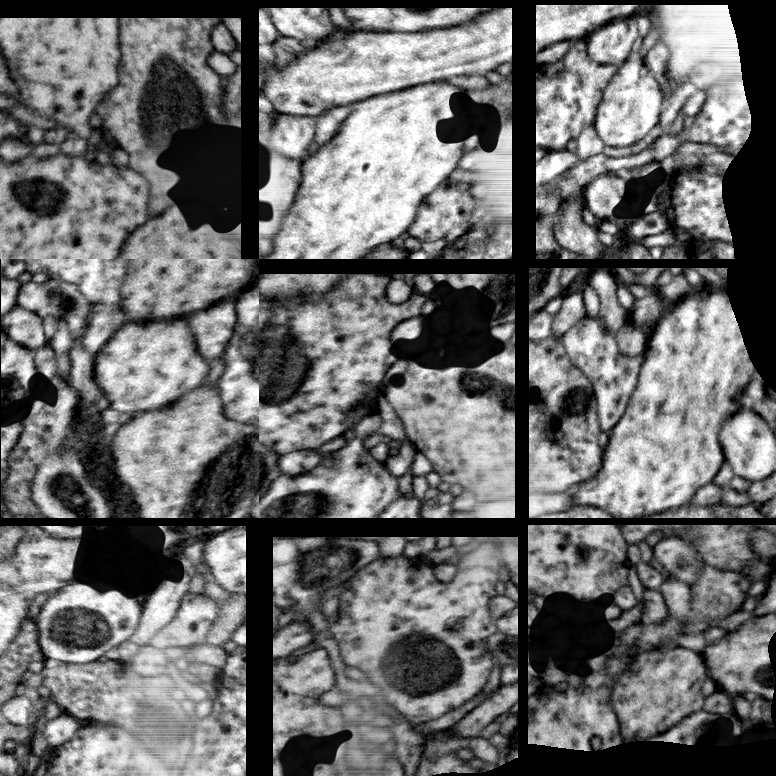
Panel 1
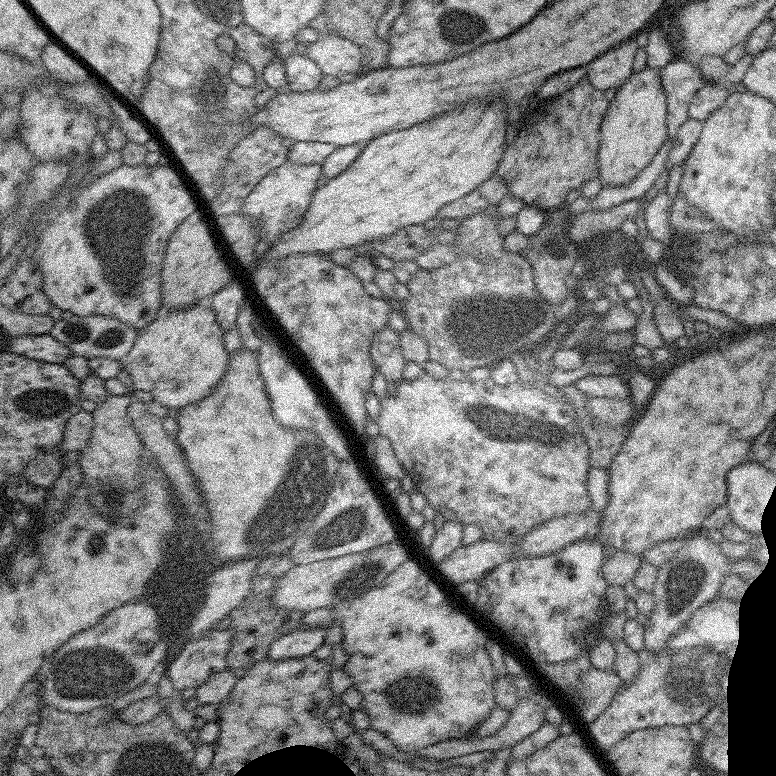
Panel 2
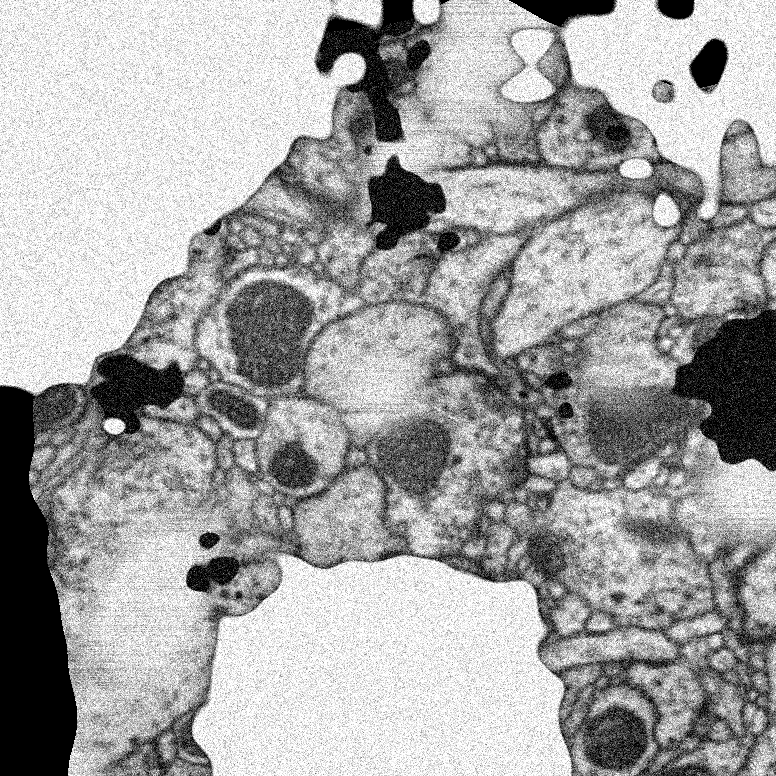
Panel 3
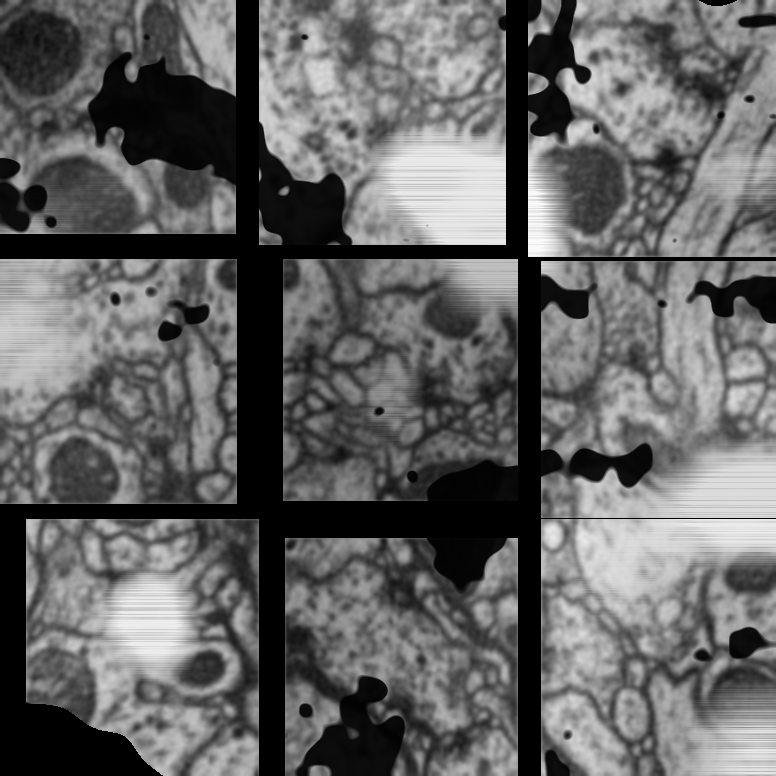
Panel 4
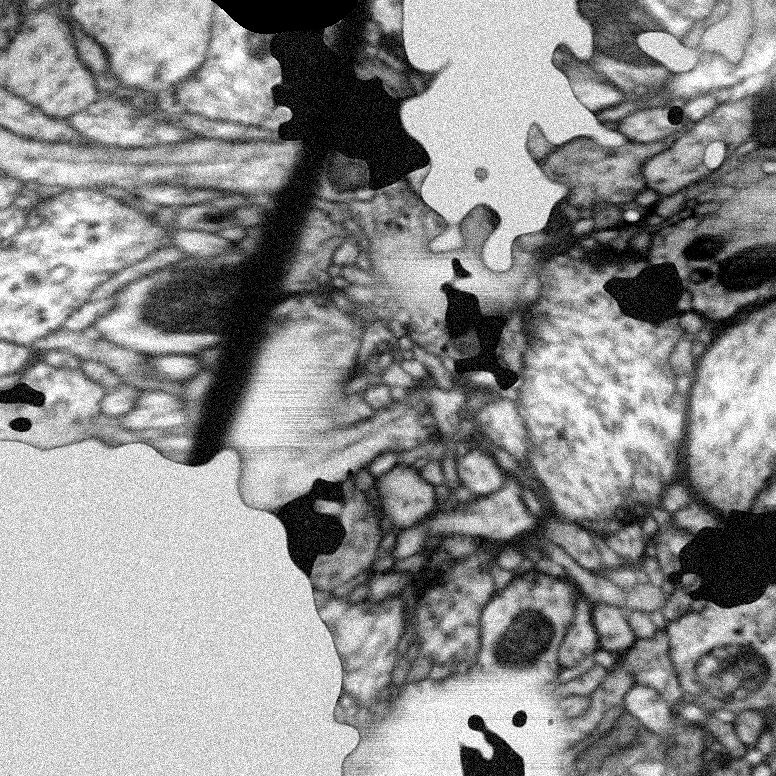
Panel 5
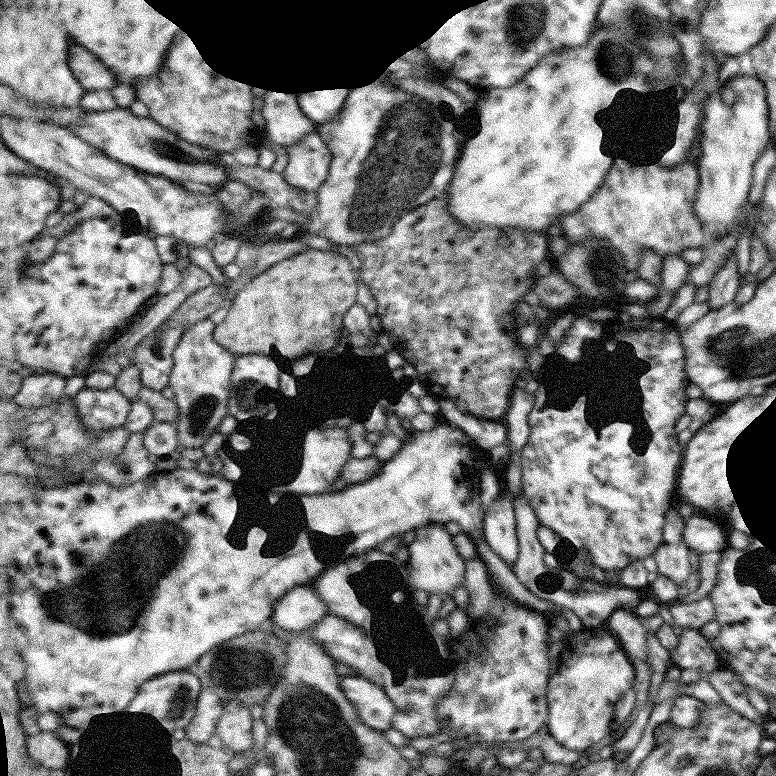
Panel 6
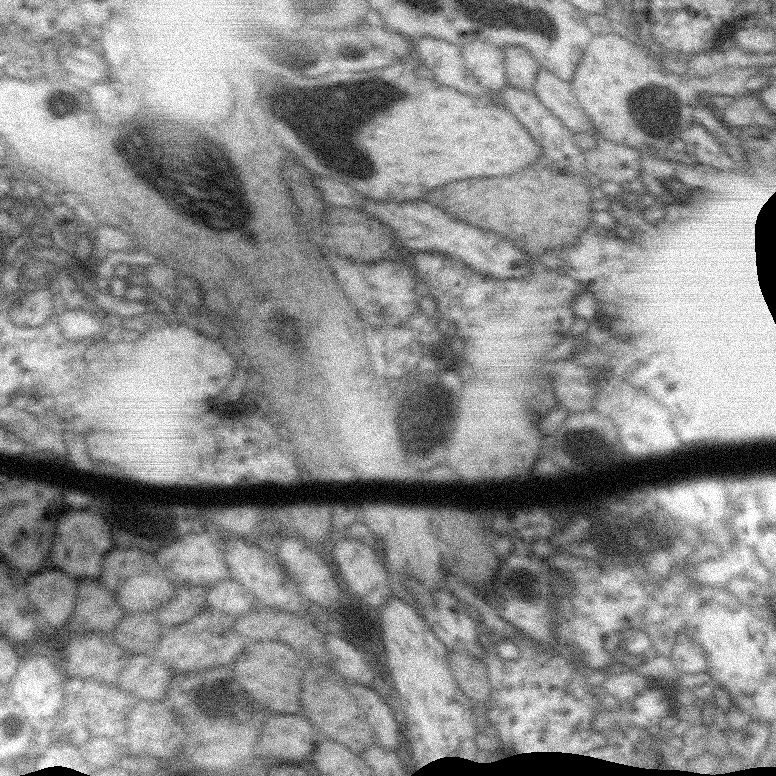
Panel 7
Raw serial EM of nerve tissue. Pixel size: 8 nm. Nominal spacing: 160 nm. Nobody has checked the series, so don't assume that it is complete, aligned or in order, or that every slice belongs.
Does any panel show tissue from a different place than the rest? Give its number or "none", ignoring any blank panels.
7

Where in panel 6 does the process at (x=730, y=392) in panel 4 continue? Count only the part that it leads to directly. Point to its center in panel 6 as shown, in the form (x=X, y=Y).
(x=324, y=101)

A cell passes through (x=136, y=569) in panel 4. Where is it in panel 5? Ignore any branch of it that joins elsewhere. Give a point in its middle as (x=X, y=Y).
(x=583, y=638)

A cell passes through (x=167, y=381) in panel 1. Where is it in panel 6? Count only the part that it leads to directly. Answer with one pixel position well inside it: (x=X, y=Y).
(x=202, y=377)

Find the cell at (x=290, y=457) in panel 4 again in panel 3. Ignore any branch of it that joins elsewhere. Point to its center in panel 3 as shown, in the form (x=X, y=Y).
(x=571, y=613)

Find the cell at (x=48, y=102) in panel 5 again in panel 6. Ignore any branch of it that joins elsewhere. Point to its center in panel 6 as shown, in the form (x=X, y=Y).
(x=32, y=55)

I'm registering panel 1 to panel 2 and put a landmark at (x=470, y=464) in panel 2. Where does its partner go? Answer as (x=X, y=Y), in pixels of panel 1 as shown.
(x=470, y=432)

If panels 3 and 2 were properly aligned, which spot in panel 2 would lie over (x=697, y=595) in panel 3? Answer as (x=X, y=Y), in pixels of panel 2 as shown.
(x=572, y=488)

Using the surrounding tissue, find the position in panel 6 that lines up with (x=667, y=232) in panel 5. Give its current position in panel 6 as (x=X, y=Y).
(x=710, y=317)

